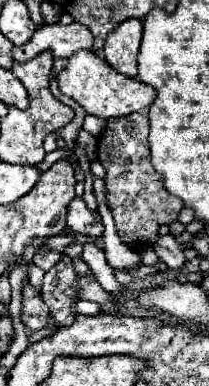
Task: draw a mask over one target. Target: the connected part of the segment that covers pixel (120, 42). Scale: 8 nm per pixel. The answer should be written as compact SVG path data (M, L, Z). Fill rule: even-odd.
M137 18L121 22L105 40L103 56L121 74L137 76L137 54L143 34L143 22Z

